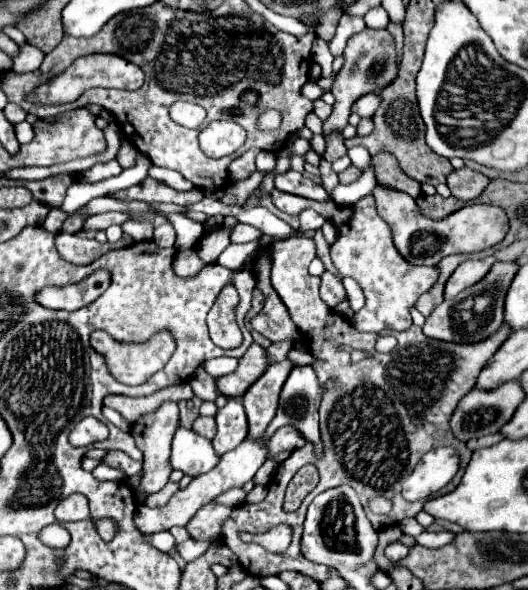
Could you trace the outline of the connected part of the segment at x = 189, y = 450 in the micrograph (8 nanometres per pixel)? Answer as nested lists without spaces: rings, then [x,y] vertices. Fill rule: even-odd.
[[[178,427],[172,441],[172,457],[170,457],[174,469],[180,469],[190,477],[198,477],[214,469],[218,461],[220,457],[216,455],[210,439],[200,437],[192,429]]]

